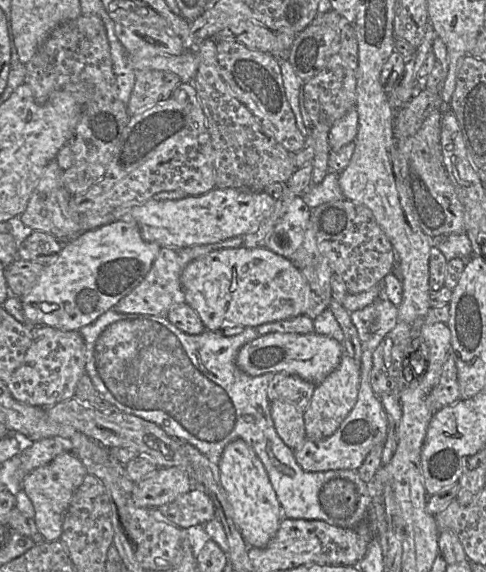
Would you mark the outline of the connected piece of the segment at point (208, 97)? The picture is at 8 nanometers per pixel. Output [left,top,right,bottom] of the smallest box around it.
[190,38,297,192]

